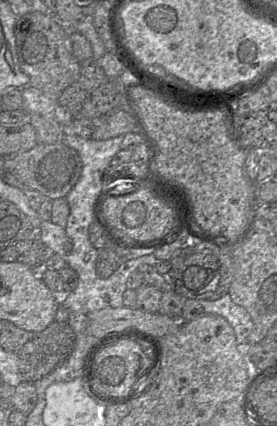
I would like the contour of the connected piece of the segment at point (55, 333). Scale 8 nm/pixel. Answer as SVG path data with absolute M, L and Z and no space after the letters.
M63 317L35 333L17 352L23 381L36 382L62 365L75 347L76 335Z

